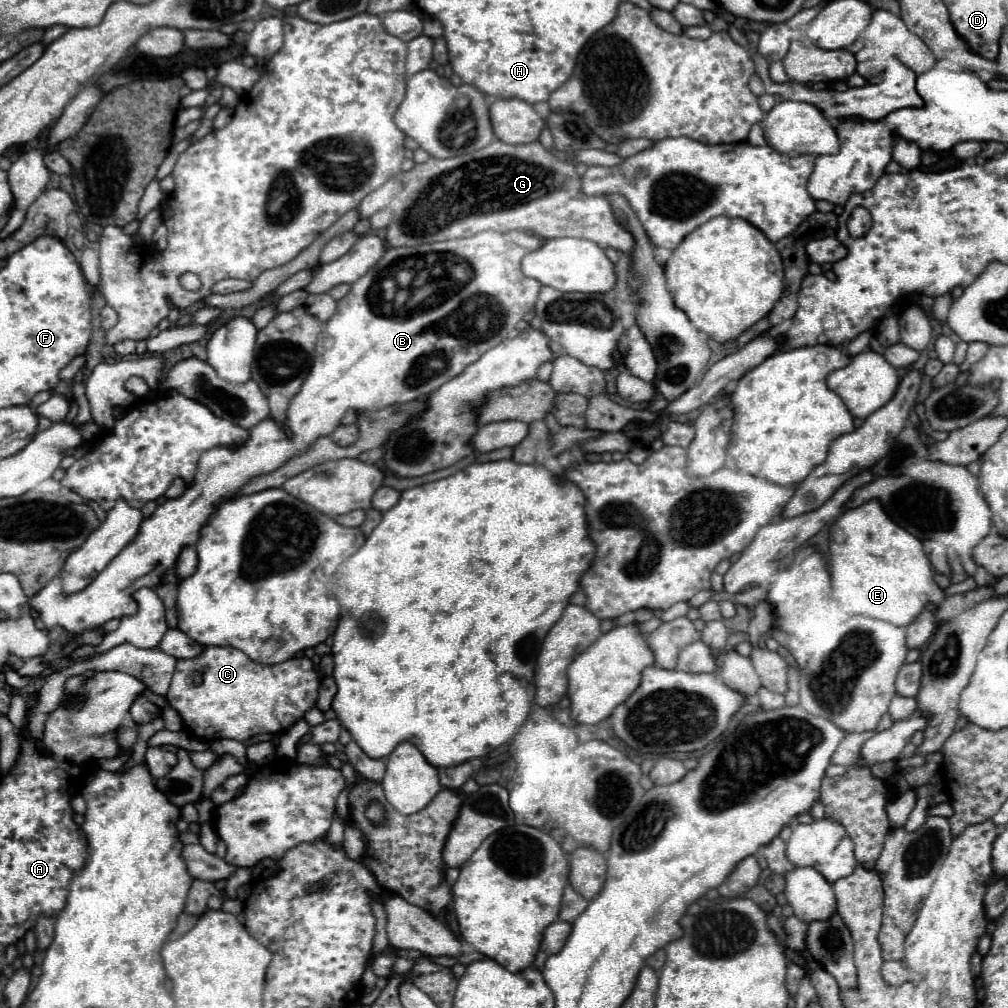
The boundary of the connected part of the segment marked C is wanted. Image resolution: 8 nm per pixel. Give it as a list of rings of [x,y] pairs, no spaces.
[[[204,647],[204,651],[194,659],[178,659],[166,699],[168,705],[180,713],[184,727],[198,739],[246,741],[258,733],[280,733],[300,721],[302,715],[316,705],[318,687],[320,675],[314,671],[308,657],[288,659],[278,665],[262,665],[234,647]]]

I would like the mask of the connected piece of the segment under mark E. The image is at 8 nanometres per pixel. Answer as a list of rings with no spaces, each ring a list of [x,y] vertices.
[[[876,499],[856,509],[846,509],[842,517],[830,527],[830,575],[834,599],[852,615],[866,615],[884,619],[892,625],[906,627],[926,609],[928,603],[940,605],[944,601],[944,589],[934,581],[934,569],[924,553],[924,541],[916,539],[906,529],[898,527],[880,507]]]

